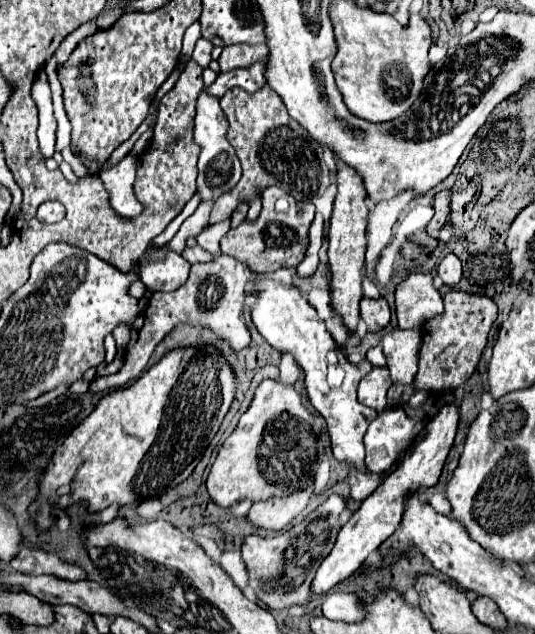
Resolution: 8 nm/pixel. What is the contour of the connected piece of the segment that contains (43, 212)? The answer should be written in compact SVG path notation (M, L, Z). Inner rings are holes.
M50 200L41 203L36 217L39 221L43 221L43 223L55 223L55 221L61 221L65 214L65 207L59 201Z

